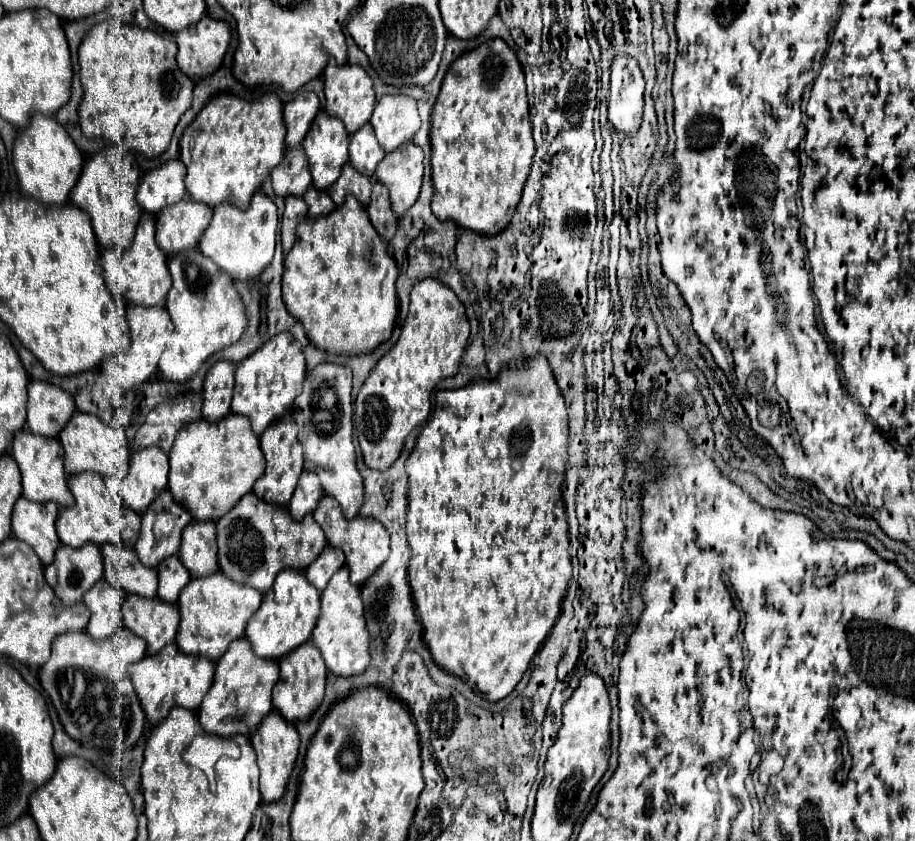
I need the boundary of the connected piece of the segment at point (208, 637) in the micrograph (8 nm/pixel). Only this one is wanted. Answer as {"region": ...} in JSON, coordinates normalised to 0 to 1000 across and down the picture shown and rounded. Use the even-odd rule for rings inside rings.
{"region":[[[242,679],[228,686],[213,686],[196,707],[198,743],[193,753],[193,769],[207,779],[222,779],[231,786],[239,784],[248,774],[250,765],[266,757],[270,738],[285,719],[285,707],[277,698],[266,698],[248,688]]]}

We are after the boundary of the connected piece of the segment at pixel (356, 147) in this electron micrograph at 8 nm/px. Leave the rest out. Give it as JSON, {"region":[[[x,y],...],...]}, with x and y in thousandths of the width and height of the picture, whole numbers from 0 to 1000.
{"region":[[[397,149],[390,158],[384,161],[381,191],[392,206],[401,210],[410,210],[410,199],[419,187],[421,180],[414,175],[405,149]]]}

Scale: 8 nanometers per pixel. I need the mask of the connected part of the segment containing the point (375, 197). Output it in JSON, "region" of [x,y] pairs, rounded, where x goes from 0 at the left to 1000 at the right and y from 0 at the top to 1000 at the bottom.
{"region":[[[410,218],[408,220],[408,229],[405,229],[405,241],[401,246],[403,260],[408,265],[408,270],[414,275],[414,279],[425,287],[430,284],[432,275],[434,275],[434,258],[427,249],[427,239],[425,239],[425,227],[419,218]]]}

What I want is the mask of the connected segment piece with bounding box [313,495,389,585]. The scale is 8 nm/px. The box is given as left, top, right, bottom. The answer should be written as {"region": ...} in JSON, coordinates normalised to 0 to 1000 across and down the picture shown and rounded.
{"region":[[[357,589],[351,593],[342,615],[349,622],[349,627],[353,627],[360,648],[370,650],[377,658],[377,669],[384,679],[384,693],[386,696],[397,696],[412,679],[412,674],[416,674],[419,667],[423,665],[425,636],[414,620],[403,617],[403,615],[388,615],[381,620],[375,615],[370,598],[366,598],[366,593],[362,593]]]}

